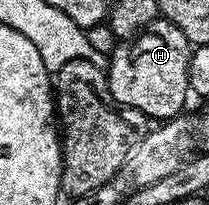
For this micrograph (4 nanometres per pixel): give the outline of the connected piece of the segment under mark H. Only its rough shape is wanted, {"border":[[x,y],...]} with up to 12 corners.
{"border":[[168,19],[116,42],[109,93],[148,120],[176,118],[193,45]]}

